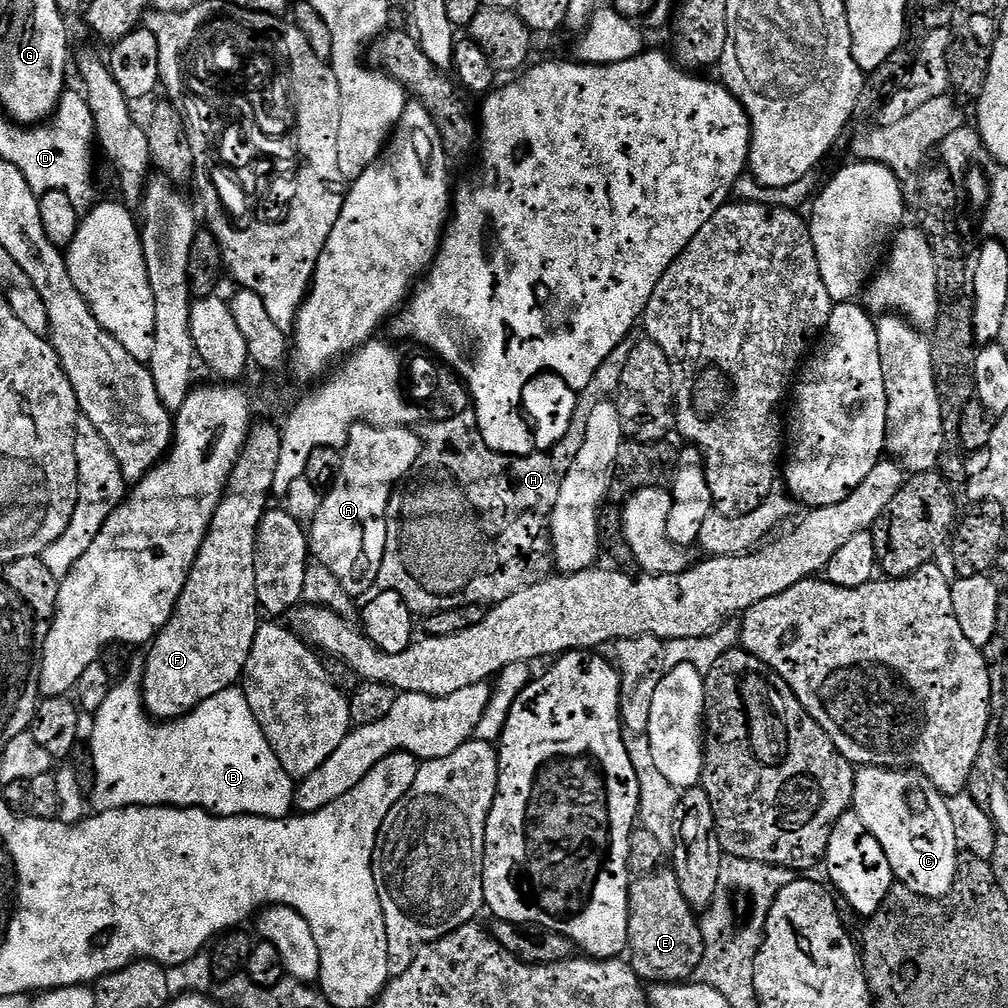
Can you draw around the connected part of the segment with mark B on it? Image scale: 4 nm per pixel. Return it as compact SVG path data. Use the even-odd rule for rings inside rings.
M124 682L113 683L106 702L95 712L90 747L96 782L90 789L90 804L97 813L115 808L141 808L142 806L171 806L174 808L202 808L222 816L265 816L282 820L294 808L294 777L286 774L278 754L270 746L250 702L246 702L243 687L233 686L214 694L193 712L178 720L157 723L153 732L144 732L146 713L141 693L128 692Z

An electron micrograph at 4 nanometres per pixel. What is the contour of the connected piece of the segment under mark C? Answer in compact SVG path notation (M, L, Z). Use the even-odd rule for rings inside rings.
M864 766L856 773L852 808L866 822L866 830L882 842L886 858L890 858L893 877L907 888L931 892L932 898L947 896L952 891L958 871L958 843L953 819L943 792L925 787L924 812L912 812L908 799L916 788L917 773L898 768Z

